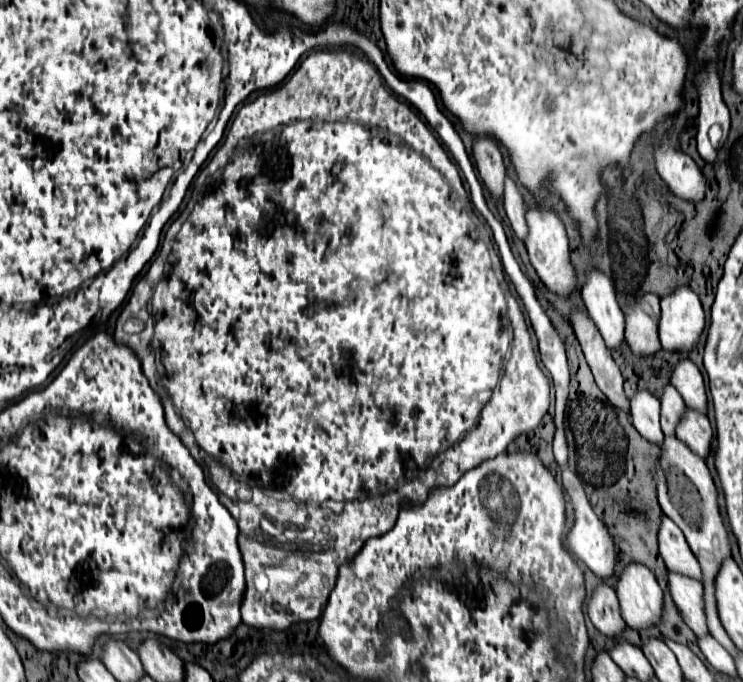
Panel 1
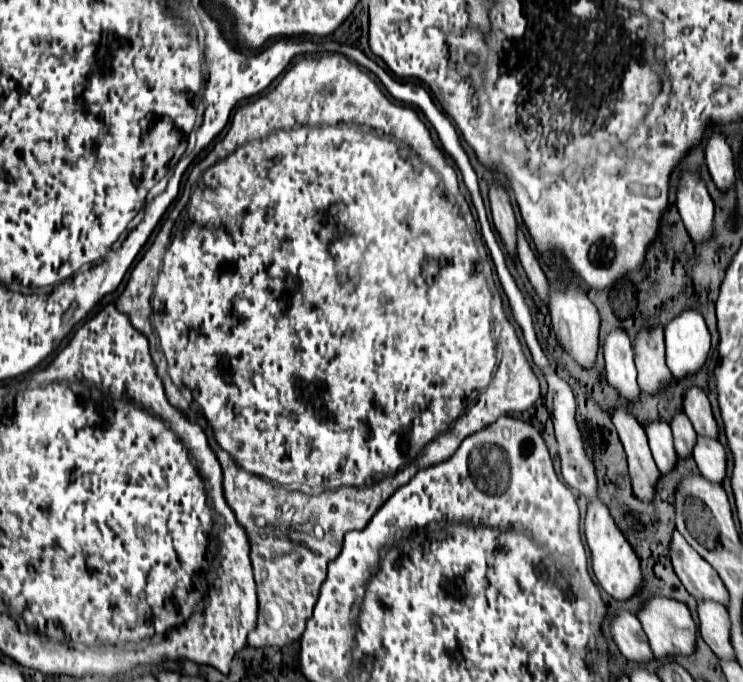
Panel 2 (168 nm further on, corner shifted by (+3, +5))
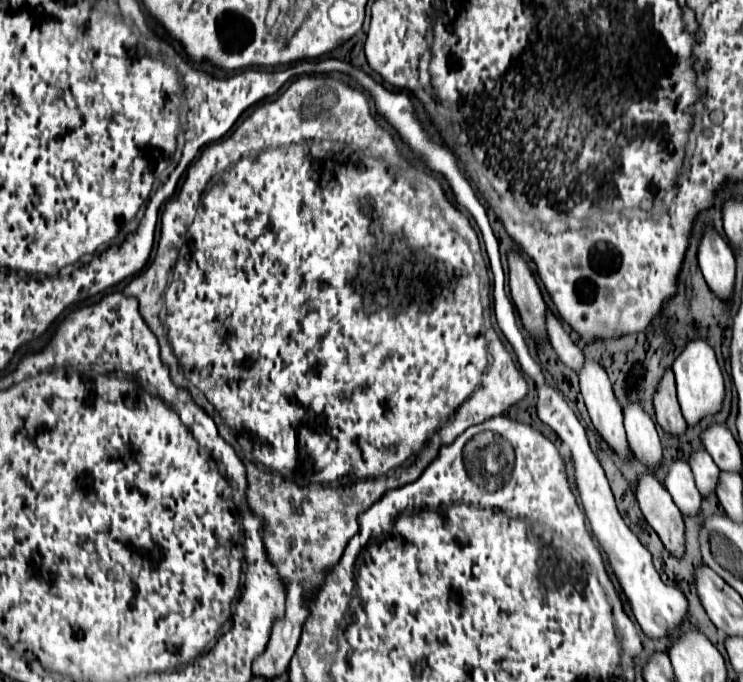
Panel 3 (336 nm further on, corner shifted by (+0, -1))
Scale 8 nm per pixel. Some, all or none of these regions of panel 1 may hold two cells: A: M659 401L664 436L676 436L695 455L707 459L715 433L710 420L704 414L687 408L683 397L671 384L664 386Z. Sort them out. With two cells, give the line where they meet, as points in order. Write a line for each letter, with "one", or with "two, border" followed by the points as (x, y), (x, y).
A: two, border (687, 408), (676, 426), (674, 432), (676, 435)

